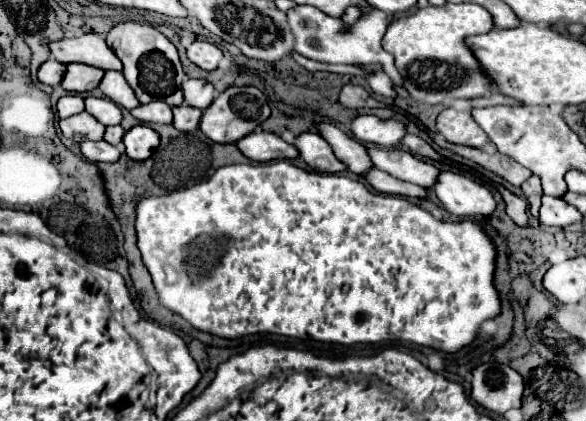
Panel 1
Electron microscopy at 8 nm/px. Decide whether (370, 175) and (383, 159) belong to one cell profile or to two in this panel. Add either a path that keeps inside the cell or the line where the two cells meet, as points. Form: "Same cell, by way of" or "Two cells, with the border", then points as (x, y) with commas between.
Two cells, with the border (374, 165), (379, 170), (399, 178), (399, 180), (416, 184), (425, 189)

